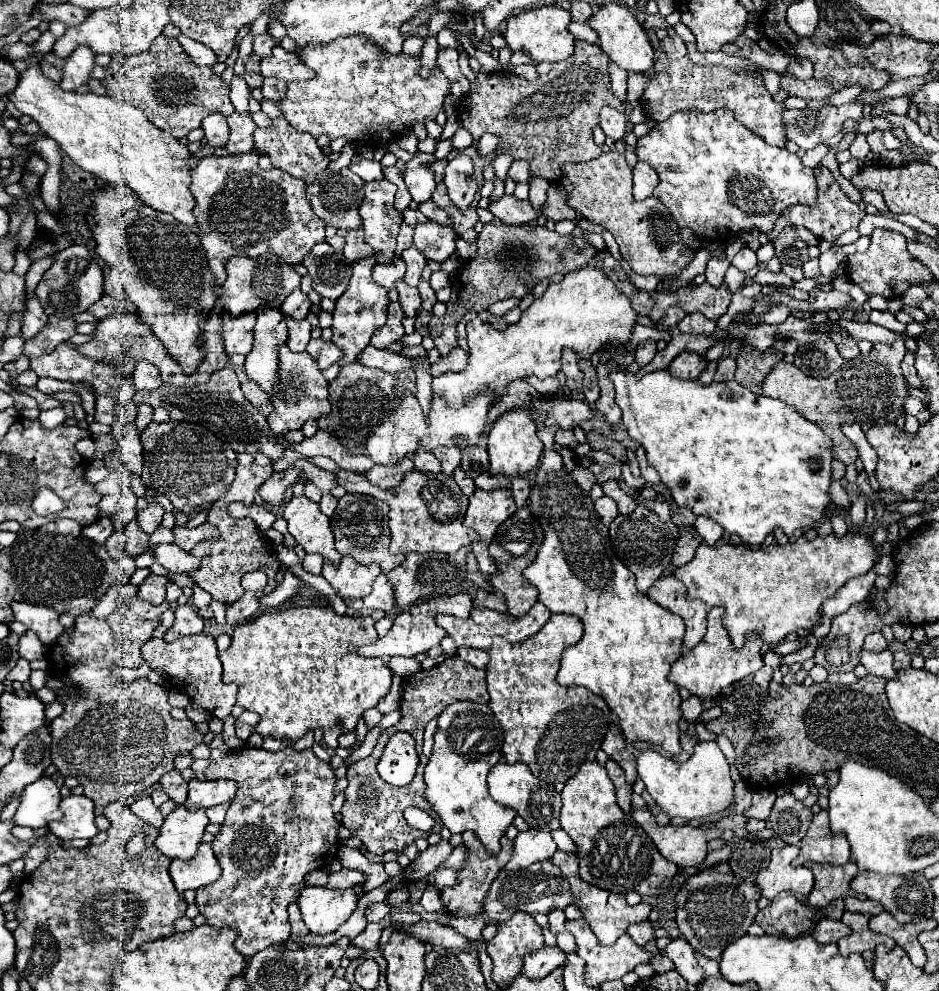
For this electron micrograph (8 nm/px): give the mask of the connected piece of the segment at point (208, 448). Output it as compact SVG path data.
M174 420L162 424L150 422L140 434L140 440L144 446L144 486L164 494L178 512L188 516L196 514L198 508L210 506L222 498L234 480L234 470L238 466L236 454L200 424L178 424Z

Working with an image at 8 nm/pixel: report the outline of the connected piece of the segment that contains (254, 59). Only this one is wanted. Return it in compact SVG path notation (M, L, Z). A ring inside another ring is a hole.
M250 54L250 58L246 60L246 64L244 64L244 68L246 68L246 72L244 72L244 80L246 80L246 84L250 86L250 88L256 88L256 86L262 86L262 76L260 76L260 58L256 56L256 54Z

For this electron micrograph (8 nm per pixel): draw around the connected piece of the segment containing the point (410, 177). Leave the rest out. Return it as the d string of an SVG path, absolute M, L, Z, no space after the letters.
M414 154L414 158L410 162L406 162L406 170L404 170L404 182L412 194L414 202L426 202L430 200L434 188L436 188L436 180L434 180L434 172L432 172L432 162L434 162L434 154Z

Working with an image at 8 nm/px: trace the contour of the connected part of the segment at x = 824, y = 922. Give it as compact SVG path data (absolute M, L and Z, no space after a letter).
M822 918L822 920L816 924L814 932L812 932L812 936L814 936L820 944L838 942L840 938L844 938L844 936L848 936L848 934L850 934L850 928L848 928L848 926L844 926L840 920L830 920L830 918Z

